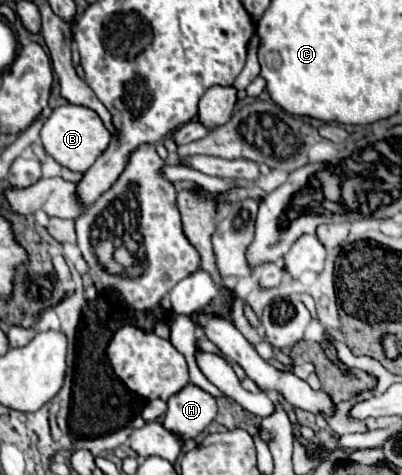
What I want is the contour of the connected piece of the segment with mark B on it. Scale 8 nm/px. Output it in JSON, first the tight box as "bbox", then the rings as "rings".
{"bbox":[41,104,111,172],"rings":[[[65,104],[55,108],[41,128],[41,142],[45,152],[61,166],[73,172],[89,170],[91,164],[105,152],[105,148],[109,146],[109,140],[111,140],[111,134],[103,126],[101,118],[93,110],[85,106],[75,106],[75,104]]]}

